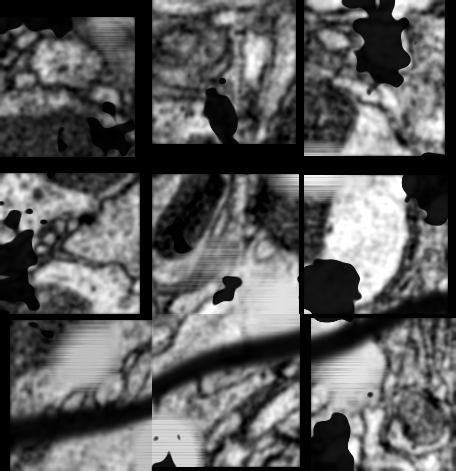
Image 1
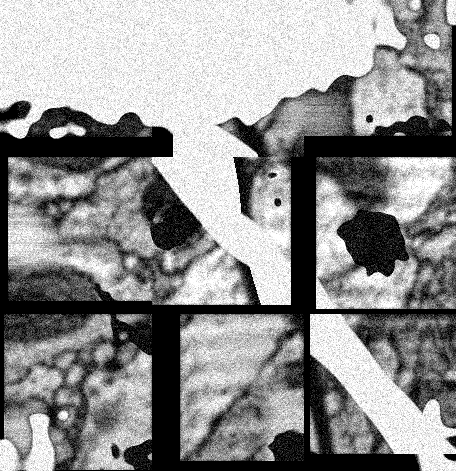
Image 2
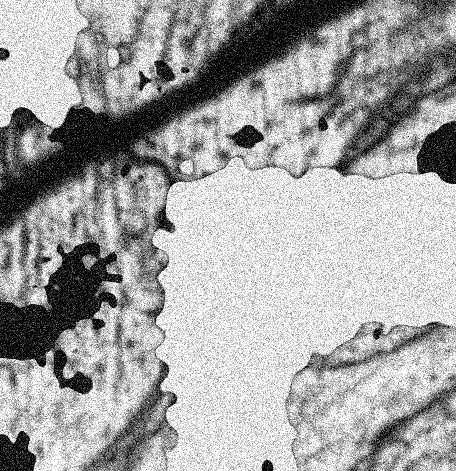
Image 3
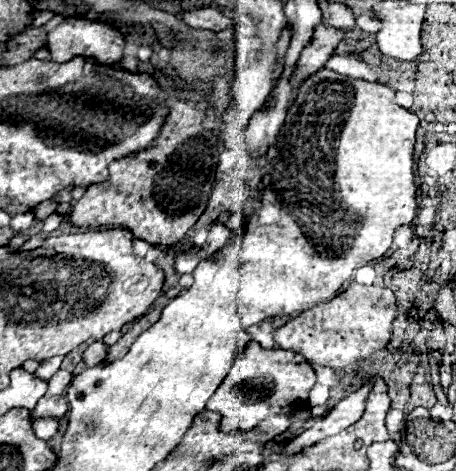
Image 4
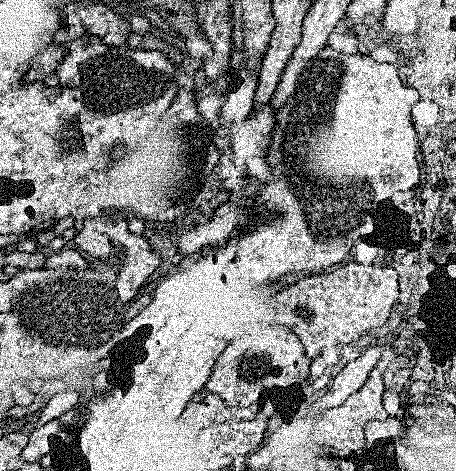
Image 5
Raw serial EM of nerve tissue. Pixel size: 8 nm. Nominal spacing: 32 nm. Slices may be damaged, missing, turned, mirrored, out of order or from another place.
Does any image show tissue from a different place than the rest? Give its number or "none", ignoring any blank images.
3

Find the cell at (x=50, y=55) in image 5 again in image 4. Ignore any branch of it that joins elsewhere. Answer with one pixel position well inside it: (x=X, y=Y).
(x=21, y=49)

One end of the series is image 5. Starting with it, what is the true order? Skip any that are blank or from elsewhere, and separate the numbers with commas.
5, 4, 2, 1

